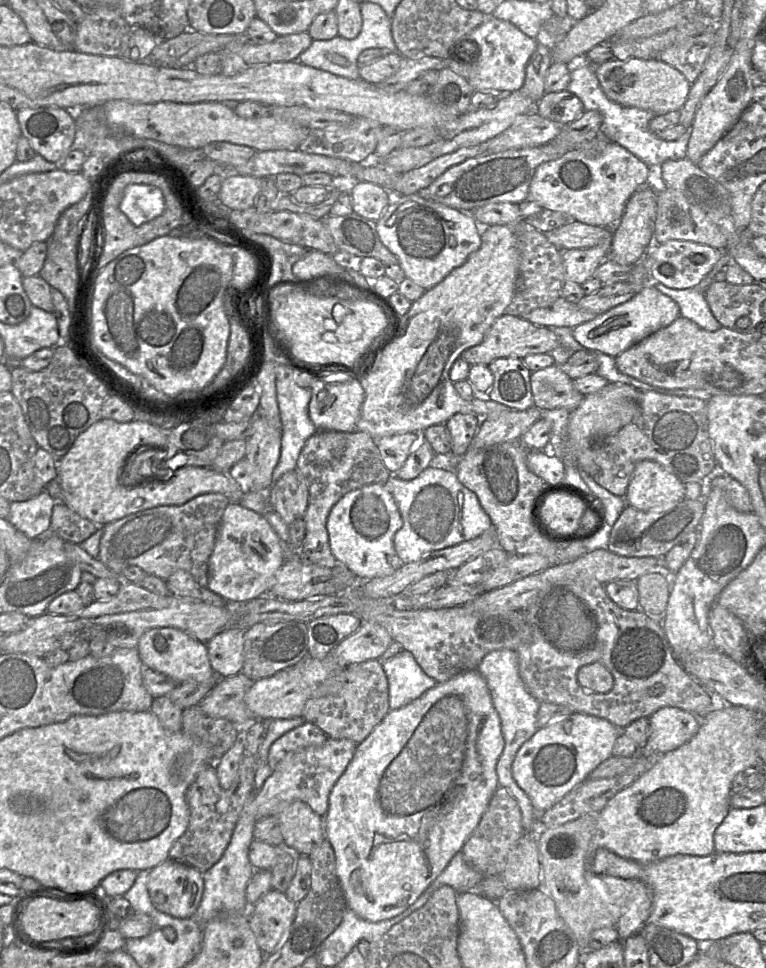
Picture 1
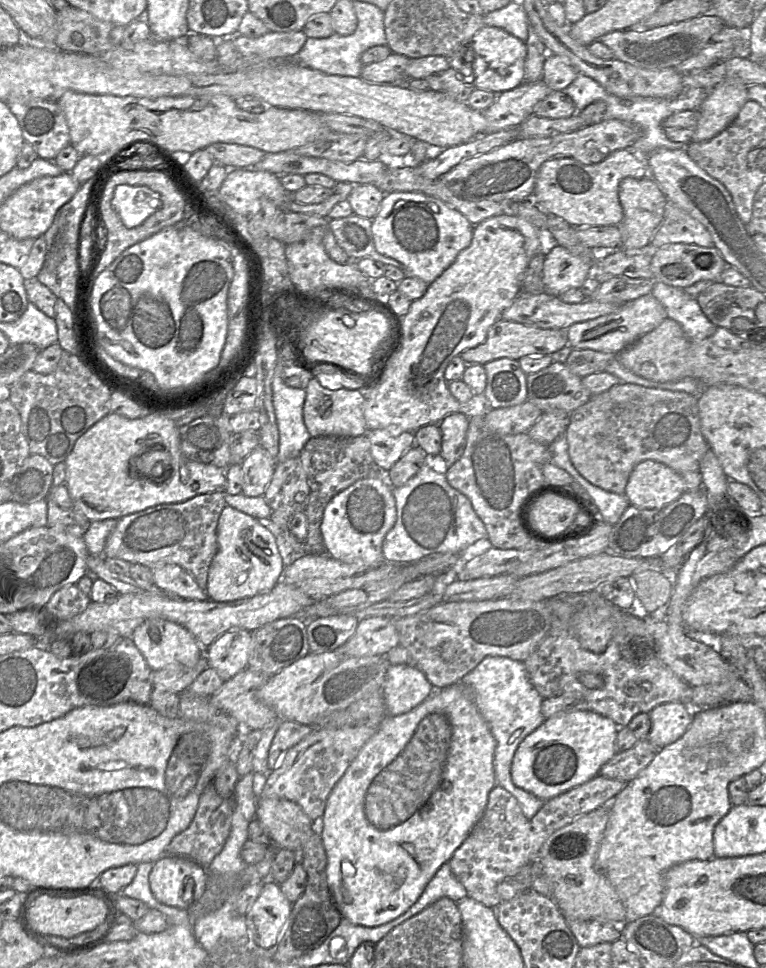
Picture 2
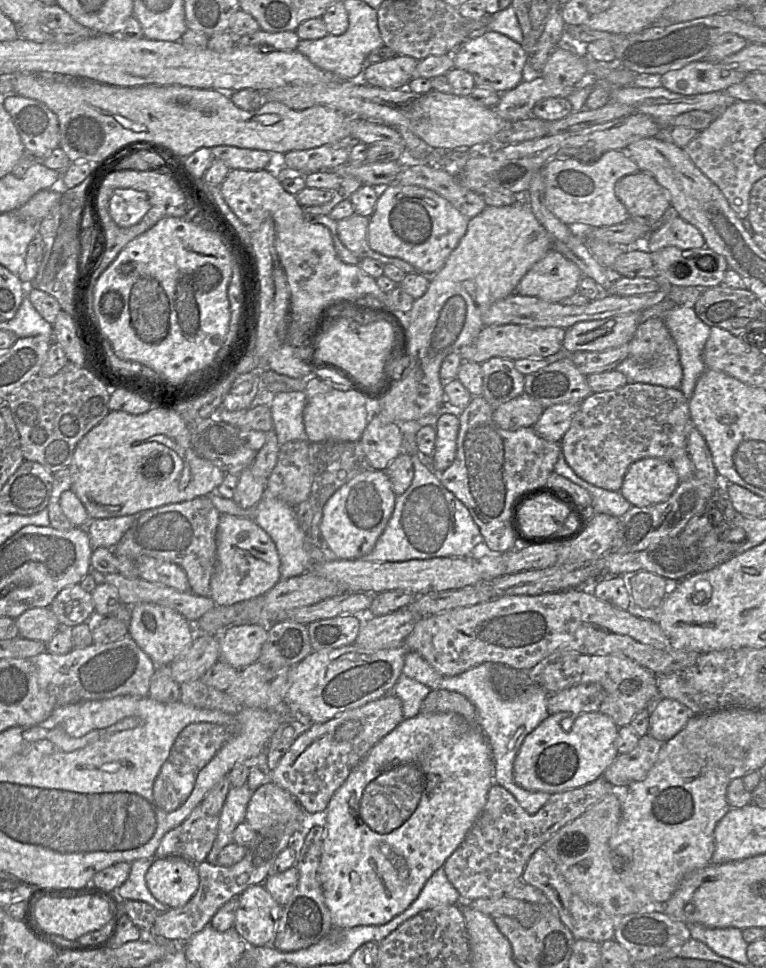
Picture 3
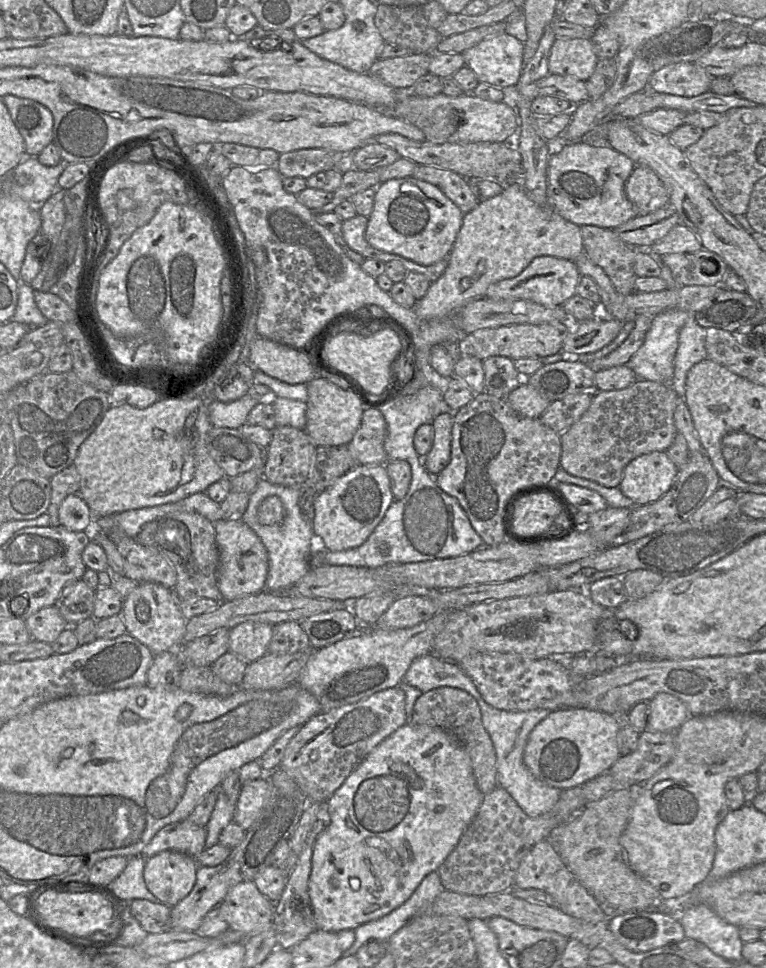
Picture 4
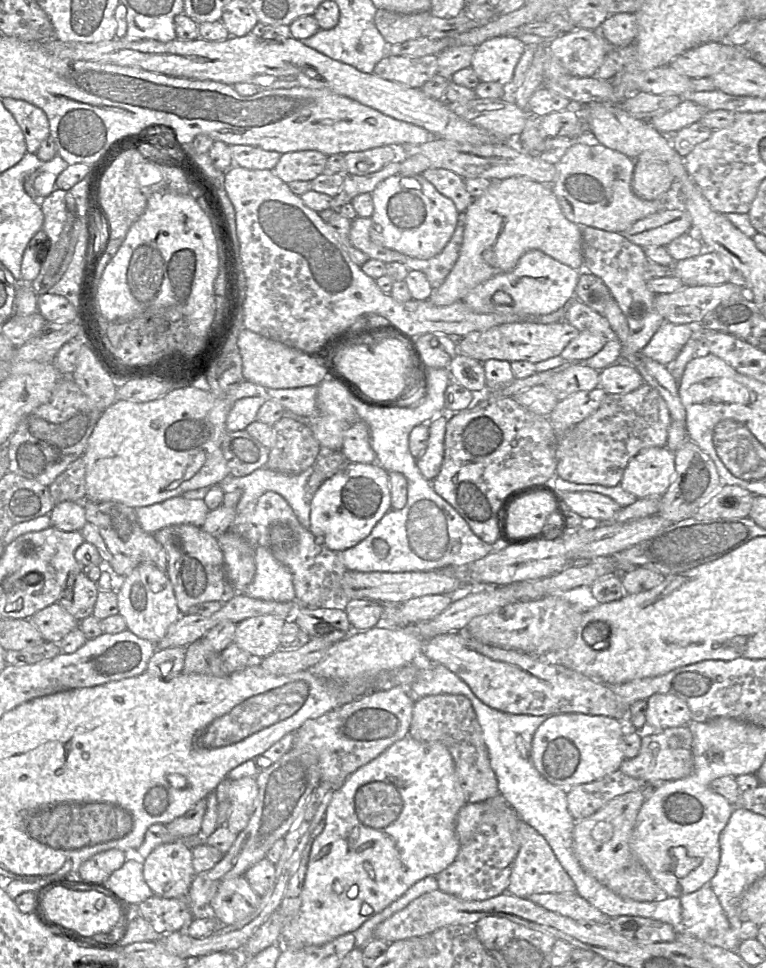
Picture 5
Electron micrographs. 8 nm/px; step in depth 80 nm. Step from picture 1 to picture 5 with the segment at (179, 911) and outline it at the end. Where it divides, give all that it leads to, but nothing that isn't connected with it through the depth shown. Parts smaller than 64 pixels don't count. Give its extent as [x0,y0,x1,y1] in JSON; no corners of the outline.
[143,839,195,898]

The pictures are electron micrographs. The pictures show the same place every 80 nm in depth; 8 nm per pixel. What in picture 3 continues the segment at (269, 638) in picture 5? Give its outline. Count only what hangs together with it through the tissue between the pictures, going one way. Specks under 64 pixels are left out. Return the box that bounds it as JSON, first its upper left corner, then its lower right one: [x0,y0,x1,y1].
[218,625,268,670]

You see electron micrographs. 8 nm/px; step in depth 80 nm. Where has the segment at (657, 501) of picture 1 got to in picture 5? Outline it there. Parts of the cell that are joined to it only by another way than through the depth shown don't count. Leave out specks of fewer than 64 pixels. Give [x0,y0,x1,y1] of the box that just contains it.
[620,446,675,498]

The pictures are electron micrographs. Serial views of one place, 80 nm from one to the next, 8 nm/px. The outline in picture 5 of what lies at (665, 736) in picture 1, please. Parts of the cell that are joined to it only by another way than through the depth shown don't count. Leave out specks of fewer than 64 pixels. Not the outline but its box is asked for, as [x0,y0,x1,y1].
[645,693,691,731]

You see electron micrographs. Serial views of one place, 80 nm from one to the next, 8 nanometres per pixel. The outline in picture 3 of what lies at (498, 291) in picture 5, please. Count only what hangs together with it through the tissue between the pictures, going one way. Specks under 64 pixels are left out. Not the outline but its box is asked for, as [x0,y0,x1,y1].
[515,249,582,303]

